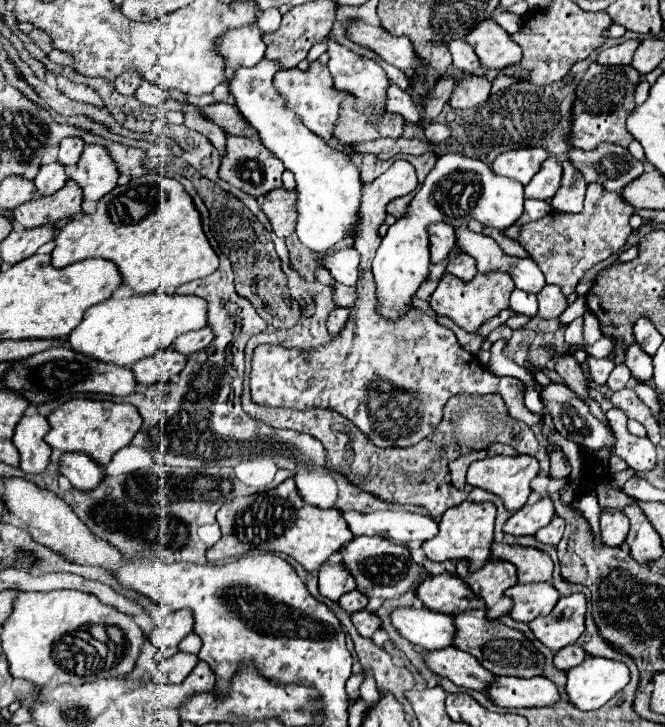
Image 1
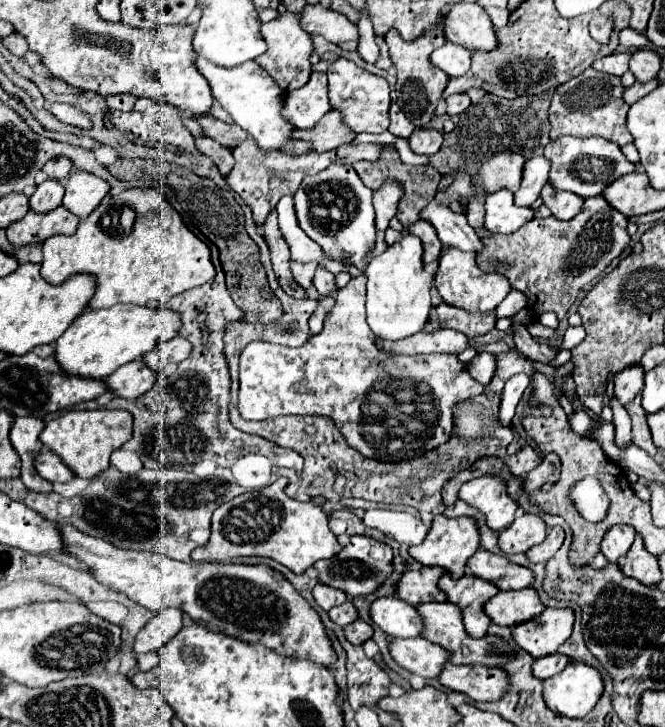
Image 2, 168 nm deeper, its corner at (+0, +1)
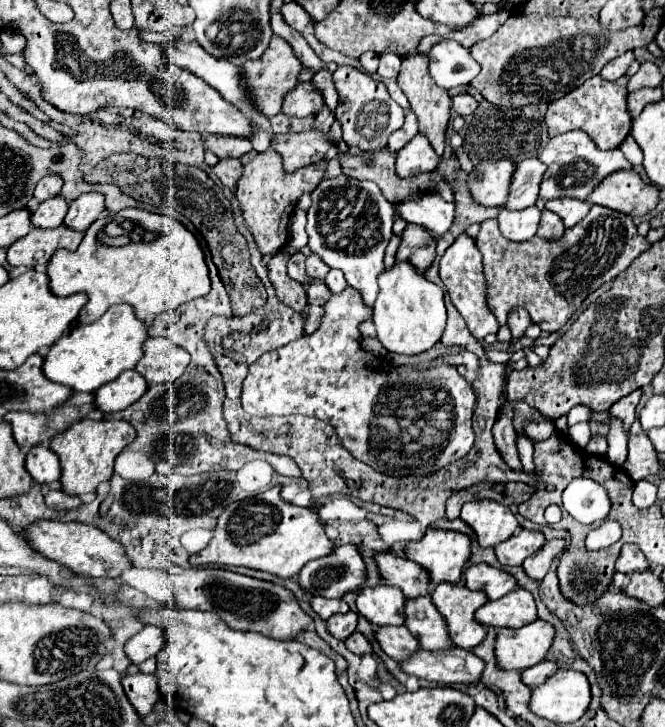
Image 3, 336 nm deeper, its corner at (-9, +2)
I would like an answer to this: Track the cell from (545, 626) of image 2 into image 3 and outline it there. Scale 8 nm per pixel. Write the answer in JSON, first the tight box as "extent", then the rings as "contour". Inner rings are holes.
{"extent":[496,620,556,670],"contour":[[[536,620],[520,630],[498,630],[496,658],[504,670],[526,670],[542,662],[556,638],[556,628],[550,622]]]}

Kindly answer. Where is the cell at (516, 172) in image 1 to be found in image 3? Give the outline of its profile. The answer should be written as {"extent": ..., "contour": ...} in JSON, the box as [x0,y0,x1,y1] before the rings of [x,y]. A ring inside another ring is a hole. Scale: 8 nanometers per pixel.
{"extent":[468,158,516,206],"contour":[[[504,158],[498,162],[482,162],[468,176],[468,188],[476,202],[484,206],[504,206],[510,194],[510,182],[516,162]]]}

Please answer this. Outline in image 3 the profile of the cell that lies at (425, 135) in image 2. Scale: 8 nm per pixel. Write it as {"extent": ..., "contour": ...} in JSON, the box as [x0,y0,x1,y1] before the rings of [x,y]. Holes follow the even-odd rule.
{"extent":[396,134,440,178],"contour":[[[416,134],[412,142],[408,142],[396,158],[396,172],[406,178],[418,172],[432,172],[440,162],[440,156],[432,150],[432,144],[424,134]]]}

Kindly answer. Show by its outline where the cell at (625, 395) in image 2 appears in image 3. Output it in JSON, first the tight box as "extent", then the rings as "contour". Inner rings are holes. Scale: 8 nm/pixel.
{"extent":[610,388,642,428],"contour":[[[638,388],[638,390],[634,390],[632,394],[628,394],[626,398],[620,398],[620,402],[616,402],[616,404],[612,406],[612,410],[610,410],[612,418],[620,418],[620,420],[624,420],[626,428],[630,428],[630,424],[632,424],[634,418],[636,418],[634,410],[636,410],[636,404],[638,404],[640,396],[642,396],[642,390]]]}

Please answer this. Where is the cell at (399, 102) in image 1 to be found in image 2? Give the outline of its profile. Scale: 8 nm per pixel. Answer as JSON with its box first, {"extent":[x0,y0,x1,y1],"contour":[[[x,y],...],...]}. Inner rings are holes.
{"extent":[389,105,413,137],"contour":[[[391,105],[391,111],[389,111],[389,115],[391,115],[391,125],[389,125],[389,131],[395,135],[395,137],[409,137],[411,133],[413,133],[413,125],[411,125],[411,121],[401,113],[401,109],[399,109],[399,105]]]}

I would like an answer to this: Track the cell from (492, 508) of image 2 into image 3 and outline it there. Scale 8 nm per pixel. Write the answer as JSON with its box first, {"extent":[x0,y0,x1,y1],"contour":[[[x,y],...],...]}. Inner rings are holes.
{"extent":[462,500,518,546],"contour":[[[472,500],[462,506],[462,520],[468,522],[480,546],[496,546],[518,530],[518,520],[504,504],[496,500]]]}

